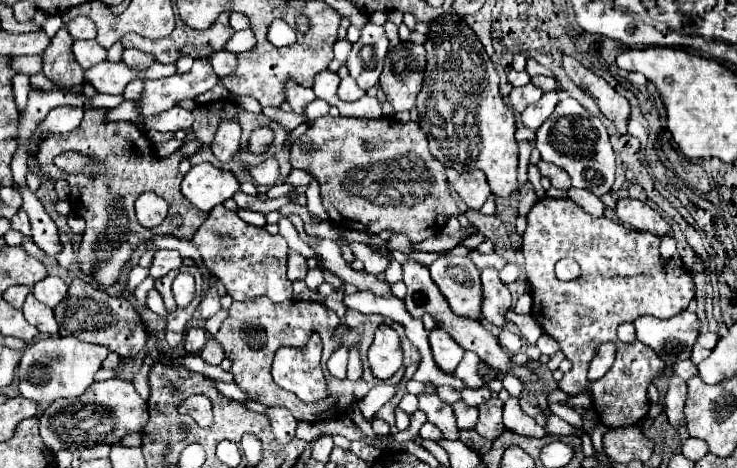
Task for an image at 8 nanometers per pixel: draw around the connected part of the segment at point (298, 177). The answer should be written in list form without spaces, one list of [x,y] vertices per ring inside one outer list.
[[[292,169],[292,173],[290,173],[290,177],[286,179],[288,183],[292,183],[294,187],[296,185],[308,185],[310,183],[310,173],[308,171],[302,171],[302,169]]]

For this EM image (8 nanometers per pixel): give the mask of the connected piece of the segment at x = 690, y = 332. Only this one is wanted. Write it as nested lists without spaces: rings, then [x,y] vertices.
[[[684,311],[670,319],[638,317],[634,321],[636,339],[652,347],[666,365],[690,359],[692,347],[698,339],[700,321],[696,313]]]

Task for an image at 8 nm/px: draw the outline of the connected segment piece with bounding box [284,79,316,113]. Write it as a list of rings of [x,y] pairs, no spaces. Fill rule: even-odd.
[[[288,81],[286,83],[286,87],[284,87],[284,97],[286,97],[286,101],[290,103],[290,107],[294,109],[294,113],[302,113],[302,107],[306,105],[306,103],[310,103],[312,99],[316,99],[316,95],[314,95],[314,91],[312,89],[308,89],[308,87],[302,87],[302,85],[298,85],[296,81]]]

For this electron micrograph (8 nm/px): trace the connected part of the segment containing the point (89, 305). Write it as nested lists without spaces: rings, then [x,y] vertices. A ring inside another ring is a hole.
[[[74,277],[66,299],[54,309],[60,335],[62,337],[76,337],[86,343],[106,345],[110,351],[118,353],[120,357],[134,357],[144,349],[146,343],[146,331],[138,317],[138,313],[132,309],[132,305],[126,299],[114,299],[106,293],[94,289],[86,281]]]

